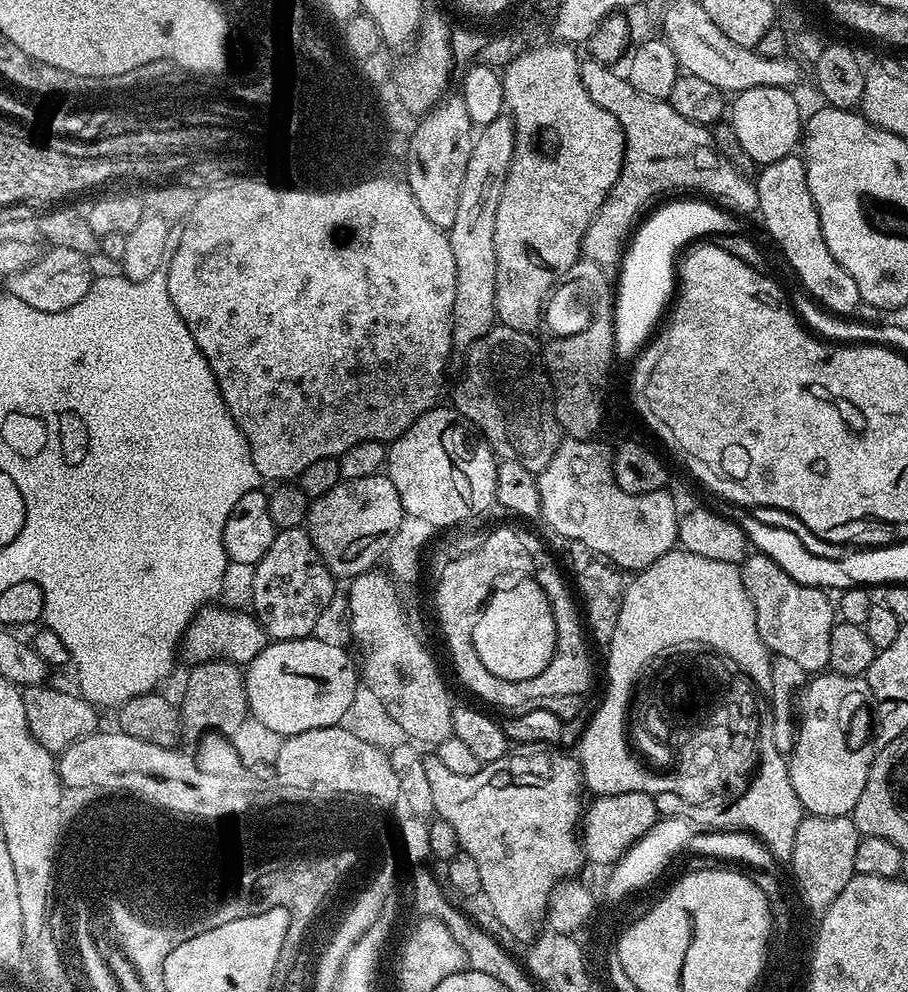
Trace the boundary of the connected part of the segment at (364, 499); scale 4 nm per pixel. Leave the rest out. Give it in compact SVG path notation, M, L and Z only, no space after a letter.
M387 475L341 480L326 494L315 497L308 506L306 527L324 565L333 577L351 578L377 567L376 559L387 553L398 526L405 518L404 507Z

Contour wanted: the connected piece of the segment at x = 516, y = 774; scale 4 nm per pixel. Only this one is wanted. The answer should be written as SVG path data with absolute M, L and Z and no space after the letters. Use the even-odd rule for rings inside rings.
M520 746L515 750L509 751L508 755L498 758L494 762L481 766L476 774L463 775L456 774L448 770L442 764L438 756L429 755L425 759L426 779L430 781L430 791L434 794L435 815L439 819L450 822L454 826L454 834L458 834L460 850L470 854L474 858L474 863L478 866L478 878L480 879L480 892L488 899L488 904L492 907L492 912L496 915L496 920L508 932L513 932L516 936L528 936L532 932L532 927L536 924L536 919L540 920L545 915L545 908L548 904L548 895L552 888L560 881L575 877L582 865L582 840L578 835L578 829L582 824L582 804L580 799L586 796L586 785L584 775L580 772L580 766L575 755L567 756L568 752L559 747L549 746Z

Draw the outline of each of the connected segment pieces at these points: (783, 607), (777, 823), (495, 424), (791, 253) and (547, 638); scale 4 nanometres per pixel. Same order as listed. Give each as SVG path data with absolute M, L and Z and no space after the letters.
M754 552L741 565L743 585L755 604L759 636L773 655L793 659L806 674L828 668L836 608L823 589L796 583L773 559Z
M764 736L764 768L760 768L760 776L756 776L756 784L752 784L752 792L744 796L744 800L731 802L725 812L708 812L698 804L690 804L673 792L657 792L656 810L661 817L680 817L693 825L704 824L716 830L735 830L753 834L768 848L776 862L791 861L794 850L794 834L798 834L798 826L805 818L804 807L790 784L788 762L785 753L774 746L774 740Z
M494 326L466 349L464 373L456 384L456 411L470 421L488 441L500 460L518 462L539 474L554 458L562 442L560 421L556 418L550 376L542 359L542 348L531 332Z
M793 154L786 158L778 158L778 162L770 162L759 169L754 183L758 190L758 216L764 219L764 228L772 235L774 243L780 247L784 260L796 271L805 293L811 296L817 304L821 304L829 312L845 318L851 317L862 303L858 294L858 286L854 278L842 270L842 266L830 254L830 246L826 246L826 238L822 234L822 222L818 210L814 206L814 198L810 194L810 186L806 182L806 166L799 155Z
M532 578L518 582L518 586L510 586L498 590L484 604L484 611L474 622L474 650L478 650L478 658L482 658L482 666L490 670L490 674L498 674L498 678L507 680L525 680L534 678L534 674L542 674L546 666L550 666L550 658L556 649L555 622L551 610L549 596L543 593Z

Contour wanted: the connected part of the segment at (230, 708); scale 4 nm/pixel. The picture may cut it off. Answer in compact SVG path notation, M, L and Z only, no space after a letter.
M207 660L191 669L184 684L184 697L178 700L183 731L203 734L217 732L230 734L250 716L244 689L244 672L228 660Z

